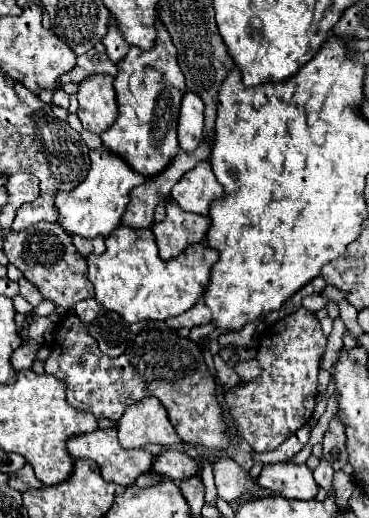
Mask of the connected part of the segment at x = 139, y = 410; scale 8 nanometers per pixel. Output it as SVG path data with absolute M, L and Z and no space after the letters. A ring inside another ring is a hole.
M151 396L139 404L131 404L123 418L119 420L119 444L125 450L143 448L147 444L161 444L161 446L177 446L181 438L177 436L175 428L169 422L167 410L163 404Z

